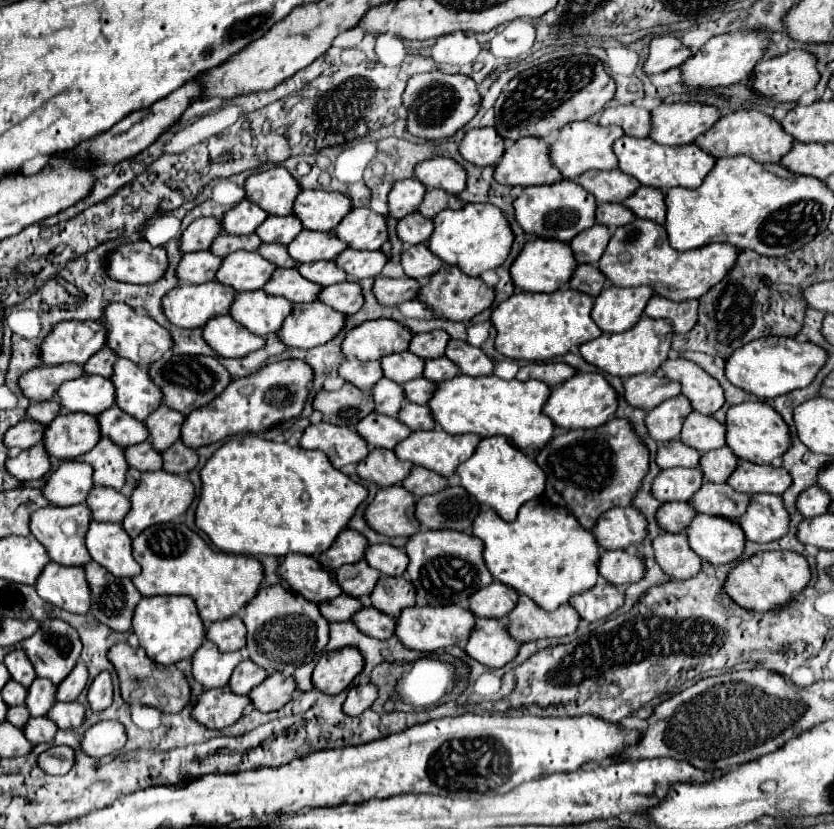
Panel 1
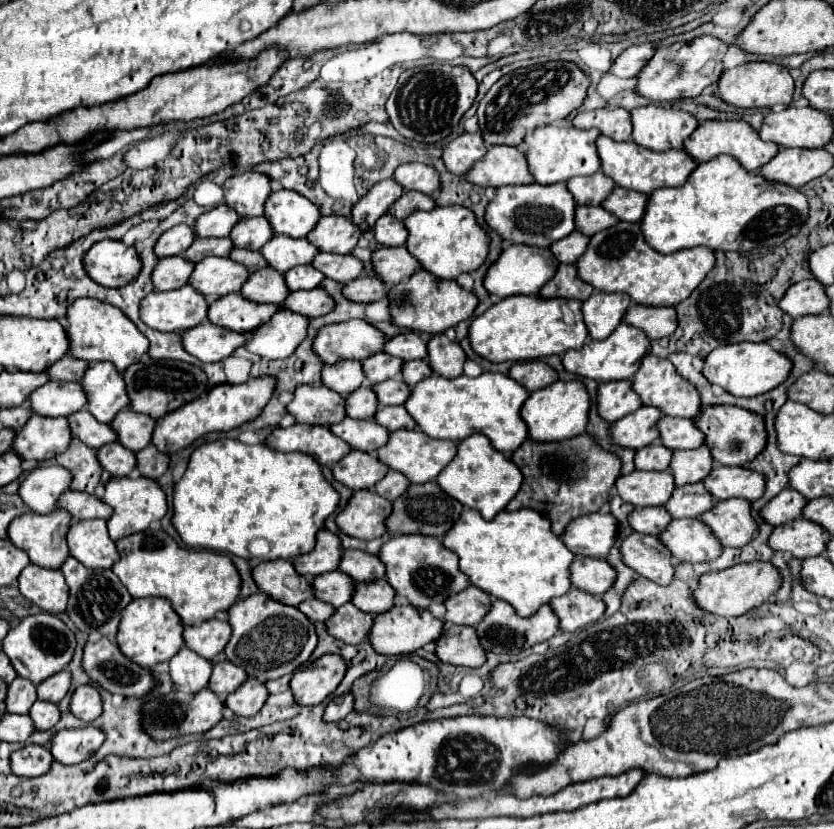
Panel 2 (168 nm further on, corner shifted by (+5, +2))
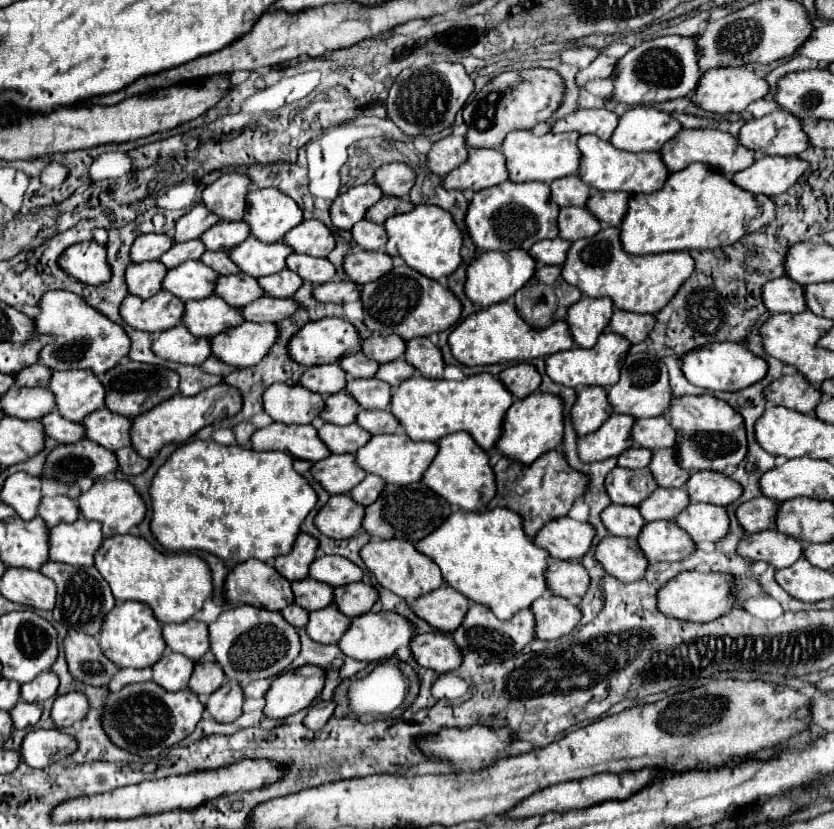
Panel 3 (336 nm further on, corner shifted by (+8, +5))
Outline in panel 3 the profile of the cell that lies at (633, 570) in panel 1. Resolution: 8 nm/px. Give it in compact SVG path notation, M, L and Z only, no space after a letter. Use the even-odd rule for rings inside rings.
M551 559L547 567L547 587L555 595L579 599L589 589L589 573L579 561Z

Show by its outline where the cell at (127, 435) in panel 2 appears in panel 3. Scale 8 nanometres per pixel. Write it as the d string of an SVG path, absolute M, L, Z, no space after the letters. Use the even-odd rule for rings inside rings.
M107 407L87 415L83 425L87 439L103 445L105 449L117 451L119 447L131 445L131 419L115 415Z

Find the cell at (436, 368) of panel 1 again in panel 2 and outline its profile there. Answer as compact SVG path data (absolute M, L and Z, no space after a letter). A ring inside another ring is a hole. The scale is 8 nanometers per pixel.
M412 360L412 362L404 362L402 364L402 380L412 388L414 384L418 384L420 380L432 376L430 366L426 364L426 360Z

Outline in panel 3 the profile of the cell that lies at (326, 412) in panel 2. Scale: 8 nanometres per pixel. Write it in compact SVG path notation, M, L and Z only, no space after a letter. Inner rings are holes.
M275 383L263 395L265 413L281 423L311 423L323 409L325 401L301 385Z

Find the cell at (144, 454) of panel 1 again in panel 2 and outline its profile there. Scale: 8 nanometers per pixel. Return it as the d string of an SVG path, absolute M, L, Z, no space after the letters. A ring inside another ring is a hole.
M110 442L96 450L96 458L100 466L110 472L110 476L128 476L136 468L134 452L122 448L118 442Z

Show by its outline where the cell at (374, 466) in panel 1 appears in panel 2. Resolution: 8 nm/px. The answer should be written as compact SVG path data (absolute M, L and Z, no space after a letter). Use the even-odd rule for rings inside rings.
M360 450L348 452L340 462L332 466L334 478L340 484L348 486L350 490L372 488L378 480L384 478L386 472L388 468L382 462L378 462L376 456L360 452Z

